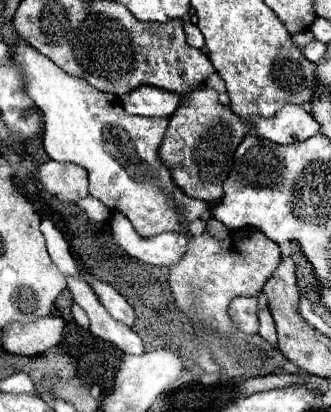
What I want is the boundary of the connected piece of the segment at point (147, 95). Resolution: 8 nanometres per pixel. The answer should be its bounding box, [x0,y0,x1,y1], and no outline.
[122,86,184,116]

